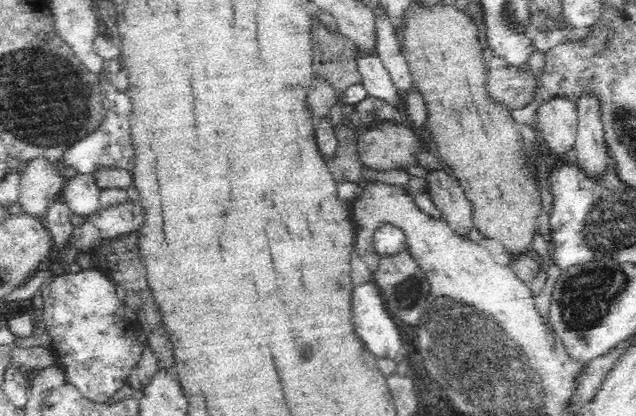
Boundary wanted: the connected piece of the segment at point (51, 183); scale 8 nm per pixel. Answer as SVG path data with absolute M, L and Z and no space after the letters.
M45 157L22 163L18 202L23 212L43 218L47 209L60 199L66 178L60 164L51 164Z

